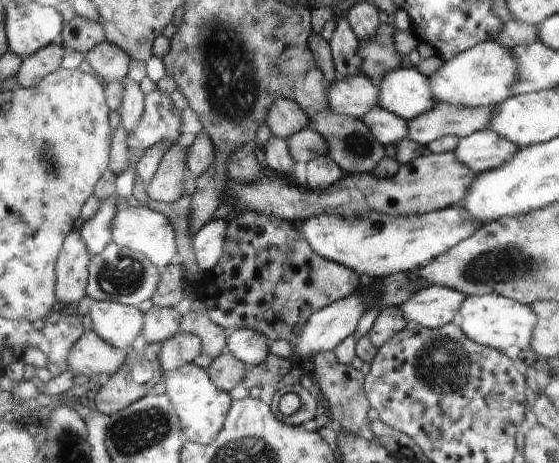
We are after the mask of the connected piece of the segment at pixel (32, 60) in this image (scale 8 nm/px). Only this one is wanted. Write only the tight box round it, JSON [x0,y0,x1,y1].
[17,45,64,88]

